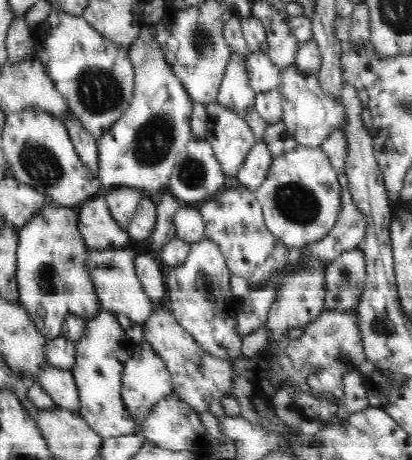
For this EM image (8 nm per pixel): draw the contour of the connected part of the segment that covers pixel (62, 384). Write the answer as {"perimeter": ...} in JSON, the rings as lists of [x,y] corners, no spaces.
{"perimeter":[[[44,364],[35,381],[55,401],[56,406],[78,414],[77,387],[71,370]]]}

